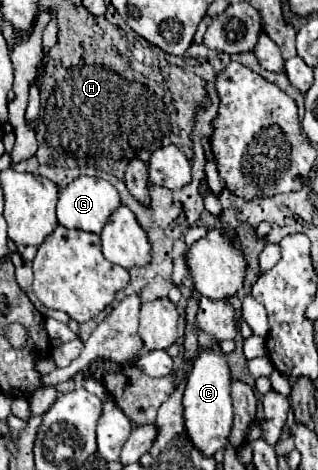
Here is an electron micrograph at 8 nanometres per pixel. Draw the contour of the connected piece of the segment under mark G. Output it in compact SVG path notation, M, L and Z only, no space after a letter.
M78 177L66 189L60 191L58 205L56 205L56 217L58 217L58 223L66 229L82 229L90 233L100 233L106 225L108 215L120 203L122 203L120 195L112 183L104 179L96 179L96 177Z

